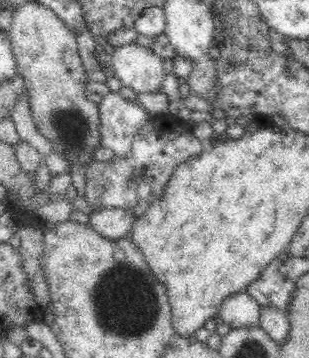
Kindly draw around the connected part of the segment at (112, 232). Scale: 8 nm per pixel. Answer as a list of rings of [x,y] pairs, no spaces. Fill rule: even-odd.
[[[120,207],[97,209],[90,216],[90,224],[96,232],[110,240],[128,237],[136,217]]]

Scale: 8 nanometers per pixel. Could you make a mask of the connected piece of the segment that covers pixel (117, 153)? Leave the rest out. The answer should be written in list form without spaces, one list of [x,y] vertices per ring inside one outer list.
[[[110,91],[98,104],[101,145],[110,148],[114,158],[132,156],[134,136],[151,116],[137,99],[126,99],[118,91]]]

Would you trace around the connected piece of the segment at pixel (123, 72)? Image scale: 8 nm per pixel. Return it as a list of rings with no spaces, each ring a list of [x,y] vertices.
[[[136,44],[116,47],[111,55],[115,77],[137,96],[142,93],[157,93],[161,90],[166,73],[163,60],[152,49]]]

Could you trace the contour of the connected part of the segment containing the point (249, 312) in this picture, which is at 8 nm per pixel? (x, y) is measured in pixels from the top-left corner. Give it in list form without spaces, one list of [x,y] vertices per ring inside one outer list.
[[[244,291],[230,295],[222,300],[221,306],[215,313],[215,318],[228,324],[231,328],[249,327],[259,324],[261,305]]]

